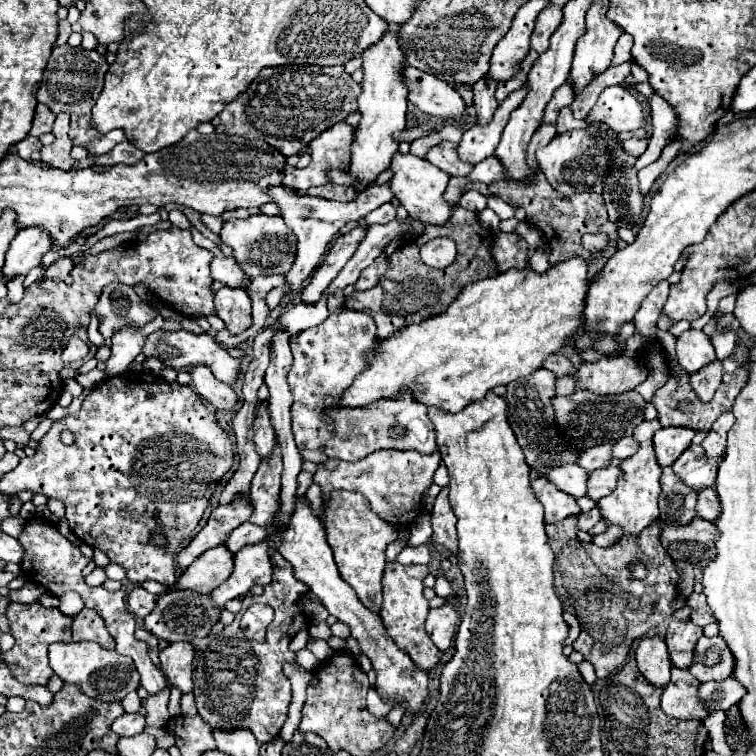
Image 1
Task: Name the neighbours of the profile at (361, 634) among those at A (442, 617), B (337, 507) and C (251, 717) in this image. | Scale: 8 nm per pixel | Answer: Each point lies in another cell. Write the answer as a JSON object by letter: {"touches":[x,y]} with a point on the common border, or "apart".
{"A":"apart","B":{"touches":[340,574]},"C":{"touches":[292,571]}}

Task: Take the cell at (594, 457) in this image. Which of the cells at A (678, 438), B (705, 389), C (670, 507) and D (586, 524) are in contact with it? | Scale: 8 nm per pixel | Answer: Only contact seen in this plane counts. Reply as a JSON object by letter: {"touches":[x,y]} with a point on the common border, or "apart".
{"A":"apart","B":"apart","C":"apart","D":"apart"}

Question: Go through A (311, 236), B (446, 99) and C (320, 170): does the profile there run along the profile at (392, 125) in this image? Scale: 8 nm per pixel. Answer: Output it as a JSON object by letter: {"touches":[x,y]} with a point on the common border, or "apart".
{"A":{"touches":[366,188]},"B":{"touches":[404,82]},"C":{"touches":[350,150]}}

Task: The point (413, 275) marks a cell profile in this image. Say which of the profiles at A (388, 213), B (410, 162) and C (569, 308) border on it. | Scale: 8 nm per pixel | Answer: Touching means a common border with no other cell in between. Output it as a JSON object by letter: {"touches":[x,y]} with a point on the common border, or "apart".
{"A":"apart","B":{"touches":[445,223]},"C":{"touches":[439,313]}}

